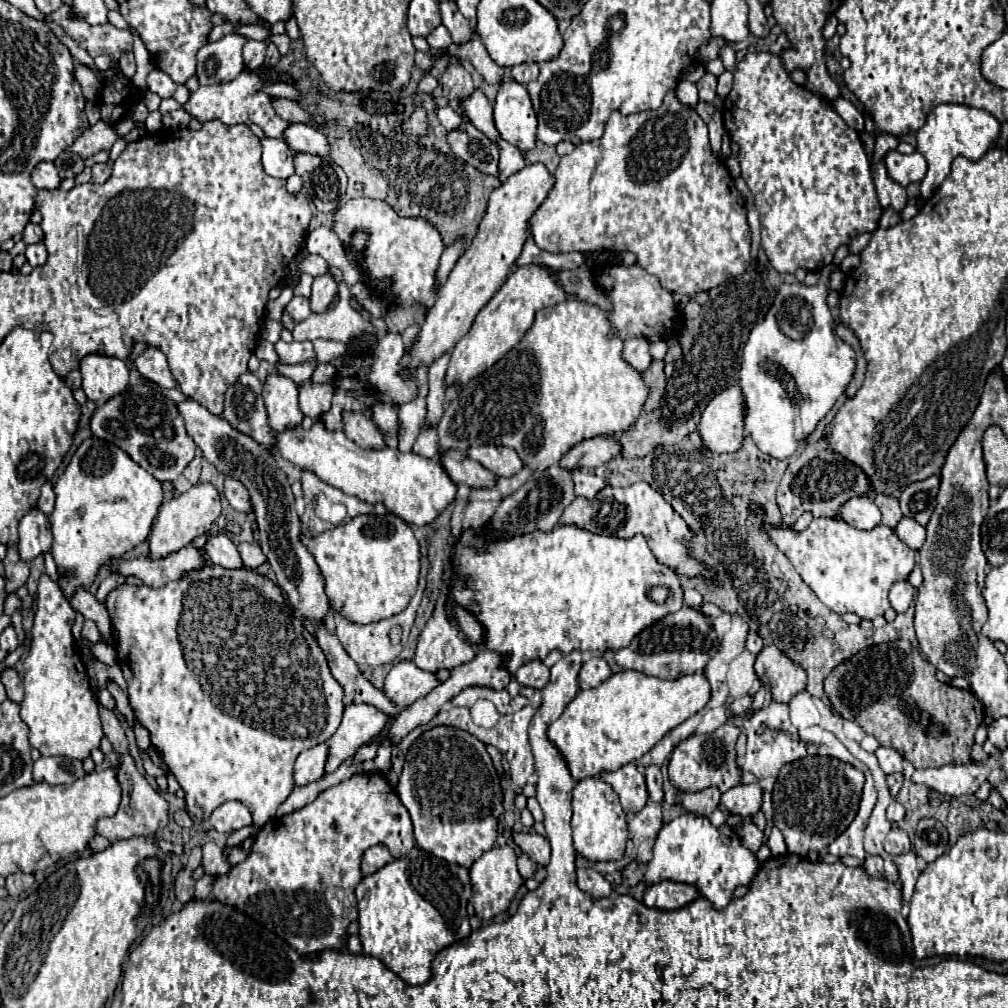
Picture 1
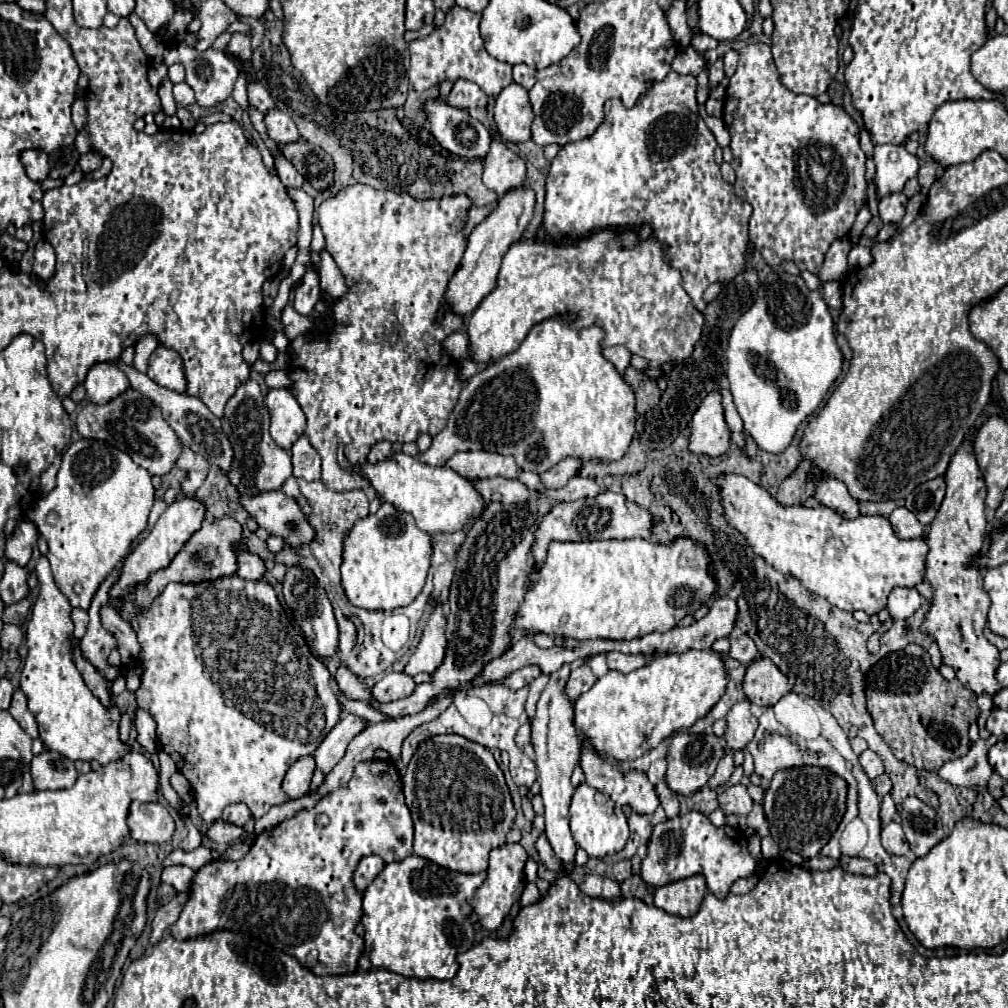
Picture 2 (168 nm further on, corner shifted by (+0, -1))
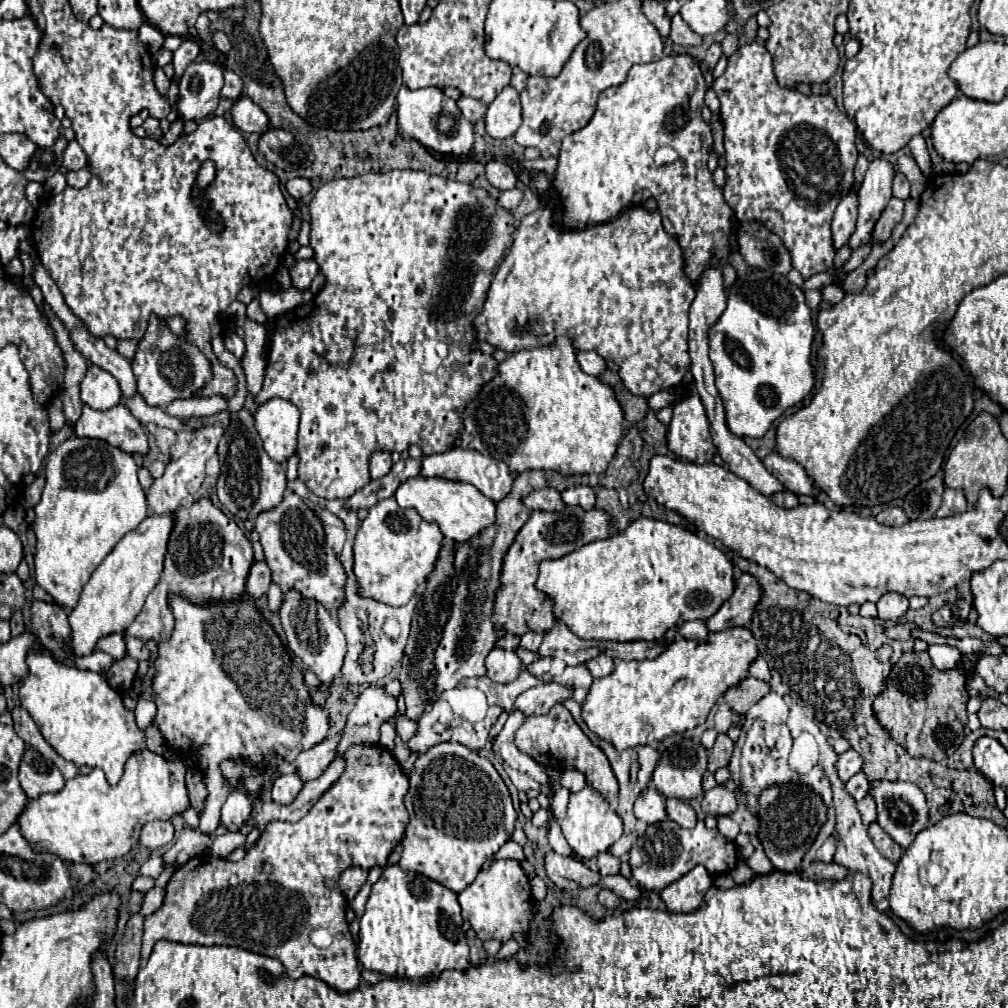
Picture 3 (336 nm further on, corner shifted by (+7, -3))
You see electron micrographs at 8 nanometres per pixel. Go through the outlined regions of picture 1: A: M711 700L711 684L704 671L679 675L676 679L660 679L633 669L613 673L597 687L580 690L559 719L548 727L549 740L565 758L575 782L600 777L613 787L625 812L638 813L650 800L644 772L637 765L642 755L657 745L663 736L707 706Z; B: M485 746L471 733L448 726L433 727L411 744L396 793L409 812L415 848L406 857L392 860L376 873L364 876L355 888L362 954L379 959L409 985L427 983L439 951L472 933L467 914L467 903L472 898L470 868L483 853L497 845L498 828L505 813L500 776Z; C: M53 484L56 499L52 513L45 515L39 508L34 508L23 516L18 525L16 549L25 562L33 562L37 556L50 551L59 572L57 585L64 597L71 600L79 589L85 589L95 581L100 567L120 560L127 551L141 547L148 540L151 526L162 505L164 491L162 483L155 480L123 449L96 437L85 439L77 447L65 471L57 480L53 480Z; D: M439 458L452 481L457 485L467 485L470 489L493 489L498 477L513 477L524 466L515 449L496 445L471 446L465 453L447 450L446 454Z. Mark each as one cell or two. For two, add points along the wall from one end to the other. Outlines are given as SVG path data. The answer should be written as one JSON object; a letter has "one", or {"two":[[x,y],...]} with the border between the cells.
{"A":{"two":[[636,763],[632,761],[614,770],[605,769],[600,776]]},"B":{"two":[[415,846],[449,863],[459,864],[469,869]]},"C":{"two":[[47,515],[46,519],[52,535],[50,550]]},"D":{"two":[[464,454],[481,464],[498,476]]}}

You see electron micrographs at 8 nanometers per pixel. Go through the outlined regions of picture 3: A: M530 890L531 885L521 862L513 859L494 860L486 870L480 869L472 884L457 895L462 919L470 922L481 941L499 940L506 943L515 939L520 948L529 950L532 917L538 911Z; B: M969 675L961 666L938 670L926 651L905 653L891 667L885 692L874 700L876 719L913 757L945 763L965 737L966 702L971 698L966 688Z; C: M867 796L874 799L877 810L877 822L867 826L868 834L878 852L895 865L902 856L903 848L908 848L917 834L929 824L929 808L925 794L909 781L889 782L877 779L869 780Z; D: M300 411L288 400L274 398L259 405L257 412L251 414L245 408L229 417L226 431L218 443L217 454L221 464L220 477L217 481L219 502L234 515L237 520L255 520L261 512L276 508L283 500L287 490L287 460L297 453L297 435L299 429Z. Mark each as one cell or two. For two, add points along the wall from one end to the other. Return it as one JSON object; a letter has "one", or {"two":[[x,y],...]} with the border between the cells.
{"A":"one","B":"one","C":{"two":[[877,822],[889,835],[902,848]]},"D":{"two":[[253,414],[255,431],[259,435],[263,449],[273,459],[284,463]]}}

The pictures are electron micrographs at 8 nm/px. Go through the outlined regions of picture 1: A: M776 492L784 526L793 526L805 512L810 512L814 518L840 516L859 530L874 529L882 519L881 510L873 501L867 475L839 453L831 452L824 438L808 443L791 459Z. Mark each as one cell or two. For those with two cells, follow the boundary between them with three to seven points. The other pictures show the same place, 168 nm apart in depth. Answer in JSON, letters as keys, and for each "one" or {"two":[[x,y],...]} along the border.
{"A":{"two":[[870,495],[849,497],[838,508],[839,515]]}}

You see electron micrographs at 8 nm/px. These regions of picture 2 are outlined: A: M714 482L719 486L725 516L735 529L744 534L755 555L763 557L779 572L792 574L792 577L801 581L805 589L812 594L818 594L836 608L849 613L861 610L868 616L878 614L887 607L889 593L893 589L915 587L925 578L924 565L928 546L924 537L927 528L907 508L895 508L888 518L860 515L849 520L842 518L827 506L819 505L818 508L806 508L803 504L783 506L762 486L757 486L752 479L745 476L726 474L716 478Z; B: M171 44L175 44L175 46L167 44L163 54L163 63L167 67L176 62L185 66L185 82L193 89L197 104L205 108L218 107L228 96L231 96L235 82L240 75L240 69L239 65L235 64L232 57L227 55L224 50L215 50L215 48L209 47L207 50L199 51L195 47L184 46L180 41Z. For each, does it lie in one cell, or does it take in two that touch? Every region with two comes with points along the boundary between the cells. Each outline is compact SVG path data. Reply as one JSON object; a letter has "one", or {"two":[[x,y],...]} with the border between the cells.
{"A":{"two":[[888,518],[893,532],[901,539],[923,538]]},"B":"one"}

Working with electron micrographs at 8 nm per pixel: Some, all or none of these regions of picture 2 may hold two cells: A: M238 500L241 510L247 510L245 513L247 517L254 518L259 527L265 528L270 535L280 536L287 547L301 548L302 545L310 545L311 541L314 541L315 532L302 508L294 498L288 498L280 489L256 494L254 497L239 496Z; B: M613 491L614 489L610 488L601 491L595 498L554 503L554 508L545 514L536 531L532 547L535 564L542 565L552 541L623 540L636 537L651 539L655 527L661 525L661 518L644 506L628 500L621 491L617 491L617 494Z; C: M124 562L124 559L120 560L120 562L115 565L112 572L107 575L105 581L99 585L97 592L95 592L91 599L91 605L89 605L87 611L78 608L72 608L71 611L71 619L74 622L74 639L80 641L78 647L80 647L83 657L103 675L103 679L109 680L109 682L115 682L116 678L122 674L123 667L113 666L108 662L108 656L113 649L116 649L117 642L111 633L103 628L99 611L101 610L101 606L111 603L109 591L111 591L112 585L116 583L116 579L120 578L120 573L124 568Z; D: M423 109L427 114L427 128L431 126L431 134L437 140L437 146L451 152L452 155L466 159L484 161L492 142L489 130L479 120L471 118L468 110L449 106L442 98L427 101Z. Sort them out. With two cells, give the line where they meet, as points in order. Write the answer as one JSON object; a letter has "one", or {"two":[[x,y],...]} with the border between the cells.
{"A":"one","B":"one","C":{"two":[[87,611],[87,626],[80,641]]},"D":"one"}

